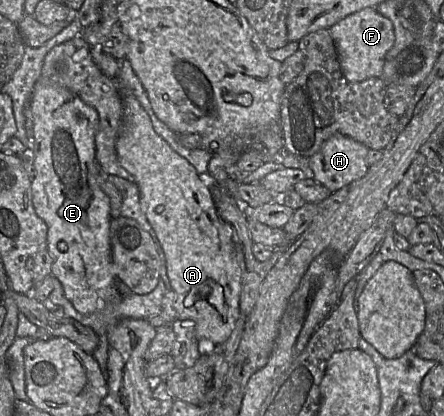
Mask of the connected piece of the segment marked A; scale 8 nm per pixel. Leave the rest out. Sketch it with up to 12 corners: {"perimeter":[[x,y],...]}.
{"perimeter":[[122,94],[120,164],[163,249],[178,319],[225,342],[232,229],[209,183]]}

